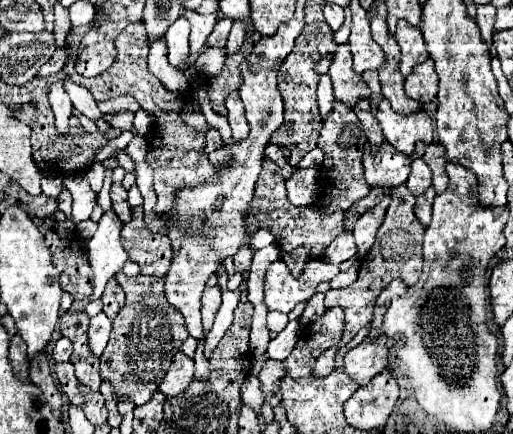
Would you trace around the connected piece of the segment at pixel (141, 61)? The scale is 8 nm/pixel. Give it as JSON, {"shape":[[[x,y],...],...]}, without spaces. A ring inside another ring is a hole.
{"shape":[[[142,22],[130,24],[130,26],[124,28],[124,32],[118,34],[118,38],[116,38],[118,56],[116,56],[112,68],[108,68],[104,74],[100,74],[96,78],[80,76],[74,68],[76,64],[74,64],[74,54],[72,52],[76,48],[76,44],[80,44],[86,30],[92,28],[92,26],[94,24],[72,28],[70,34],[68,34],[68,46],[70,46],[70,56],[68,56],[68,64],[66,64],[68,78],[72,82],[88,88],[96,102],[112,98],[112,96],[120,96],[120,94],[130,94],[140,102],[142,110],[148,110],[148,112],[156,114],[156,124],[154,124],[154,128],[150,132],[150,138],[148,138],[148,164],[154,168],[154,190],[156,190],[156,196],[158,196],[158,202],[156,202],[154,210],[166,222],[166,226],[170,230],[168,236],[172,240],[172,250],[180,252],[180,246],[182,246],[182,240],[184,240],[184,228],[178,224],[178,216],[172,210],[176,194],[184,186],[200,186],[200,182],[208,182],[208,178],[212,178],[212,174],[216,174],[216,168],[208,162],[208,156],[204,154],[204,136],[186,128],[180,122],[180,116],[178,116],[180,110],[184,108],[184,102],[188,102],[190,94],[182,96],[182,94],[168,92],[162,86],[162,82],[152,72],[148,72],[148,68],[146,68],[148,40],[146,40],[146,30],[144,30]]]}

